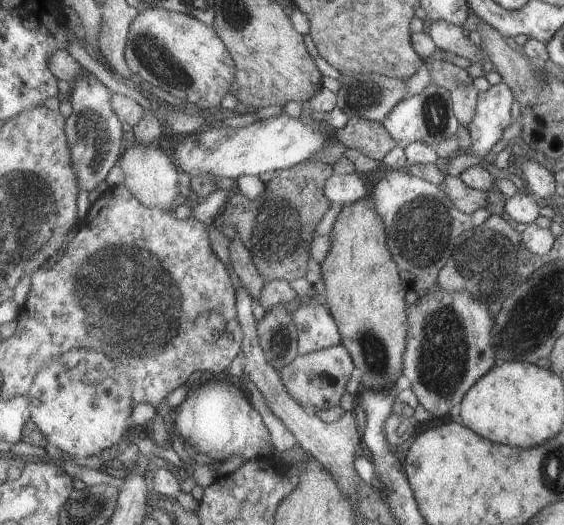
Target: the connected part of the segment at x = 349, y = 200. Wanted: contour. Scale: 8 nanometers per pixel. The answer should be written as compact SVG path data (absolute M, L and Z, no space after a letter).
M358 171L354 175L334 175L326 183L326 195L334 205L342 205L344 209L362 201L368 193L368 187L364 183L364 175Z

